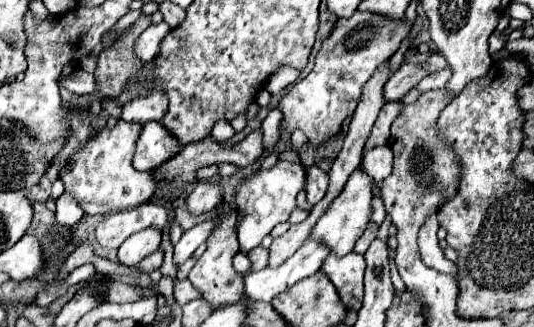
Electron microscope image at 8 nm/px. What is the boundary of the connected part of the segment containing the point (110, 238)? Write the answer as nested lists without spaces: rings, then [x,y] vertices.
[[[147,201],[139,207],[113,213],[99,221],[95,229],[95,241],[105,249],[119,249],[119,245],[137,231],[147,227],[157,227],[165,231],[167,209],[161,203]]]

